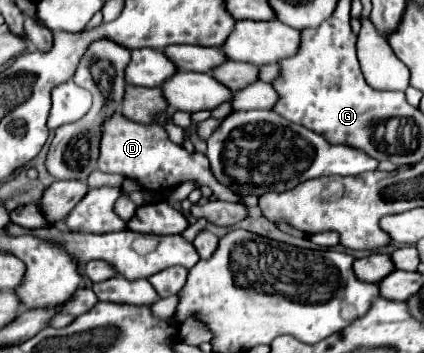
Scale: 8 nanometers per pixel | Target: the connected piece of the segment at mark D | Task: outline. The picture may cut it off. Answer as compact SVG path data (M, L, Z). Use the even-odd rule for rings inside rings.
M116 112L104 128L102 136L102 146L100 146L100 160L98 168L102 172L112 172L112 174L122 174L126 178L136 178L140 180L142 188L152 190L152 192L164 192L168 188L174 188L186 180L194 180L198 186L210 186L214 196L218 200L226 202L240 202L238 194L230 190L230 186L222 186L208 164L208 158L204 154L190 154L186 152L184 146L178 146L170 142L166 130L160 124L138 124L132 120L126 120L120 112Z

